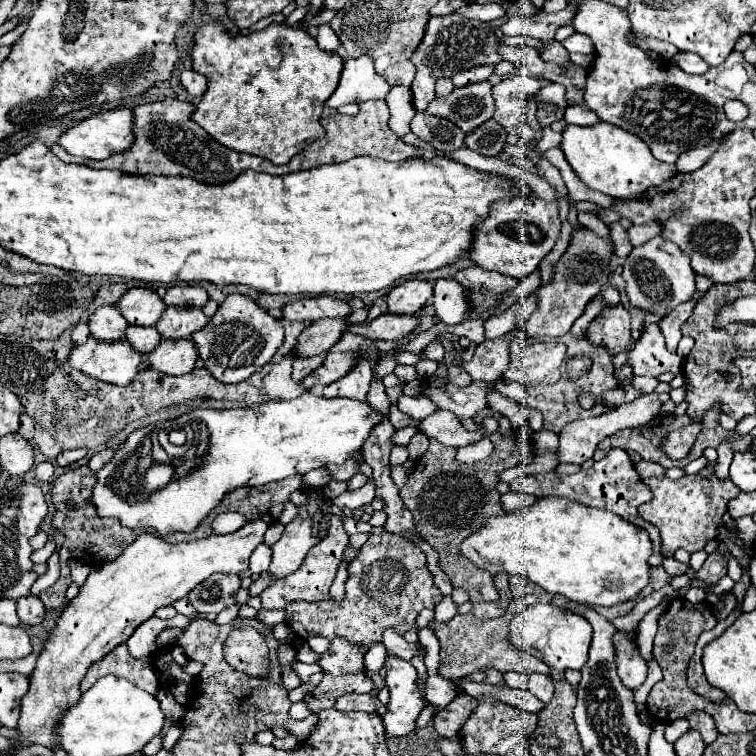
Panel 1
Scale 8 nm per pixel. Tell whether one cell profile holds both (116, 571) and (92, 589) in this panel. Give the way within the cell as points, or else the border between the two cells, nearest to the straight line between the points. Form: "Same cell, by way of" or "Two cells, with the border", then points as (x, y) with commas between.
Same cell, by way of (110, 586)

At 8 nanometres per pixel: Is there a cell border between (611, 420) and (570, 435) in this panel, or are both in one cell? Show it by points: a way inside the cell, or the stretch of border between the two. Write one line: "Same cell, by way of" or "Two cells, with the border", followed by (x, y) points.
Same cell, by way of (590, 424)

